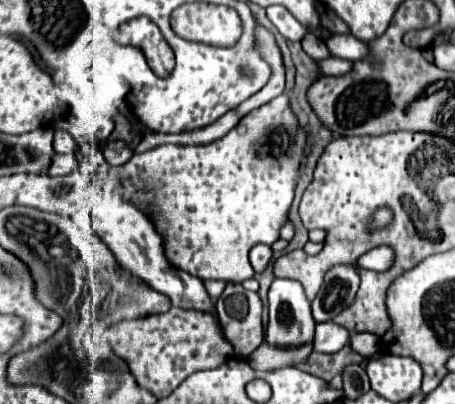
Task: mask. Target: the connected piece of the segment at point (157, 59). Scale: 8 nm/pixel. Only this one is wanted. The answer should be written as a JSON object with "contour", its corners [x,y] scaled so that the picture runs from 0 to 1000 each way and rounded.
{"contour":[[[303,42],[303,47],[286,47],[277,57],[268,57],[255,72],[251,101],[264,111],[303,111],[316,121],[321,141],[334,141],[334,176],[347,191],[369,191],[382,171],[382,131],[374,121],[374,111],[360,101],[356,82],[347,77],[347,67],[321,47],[321,42]]]}

